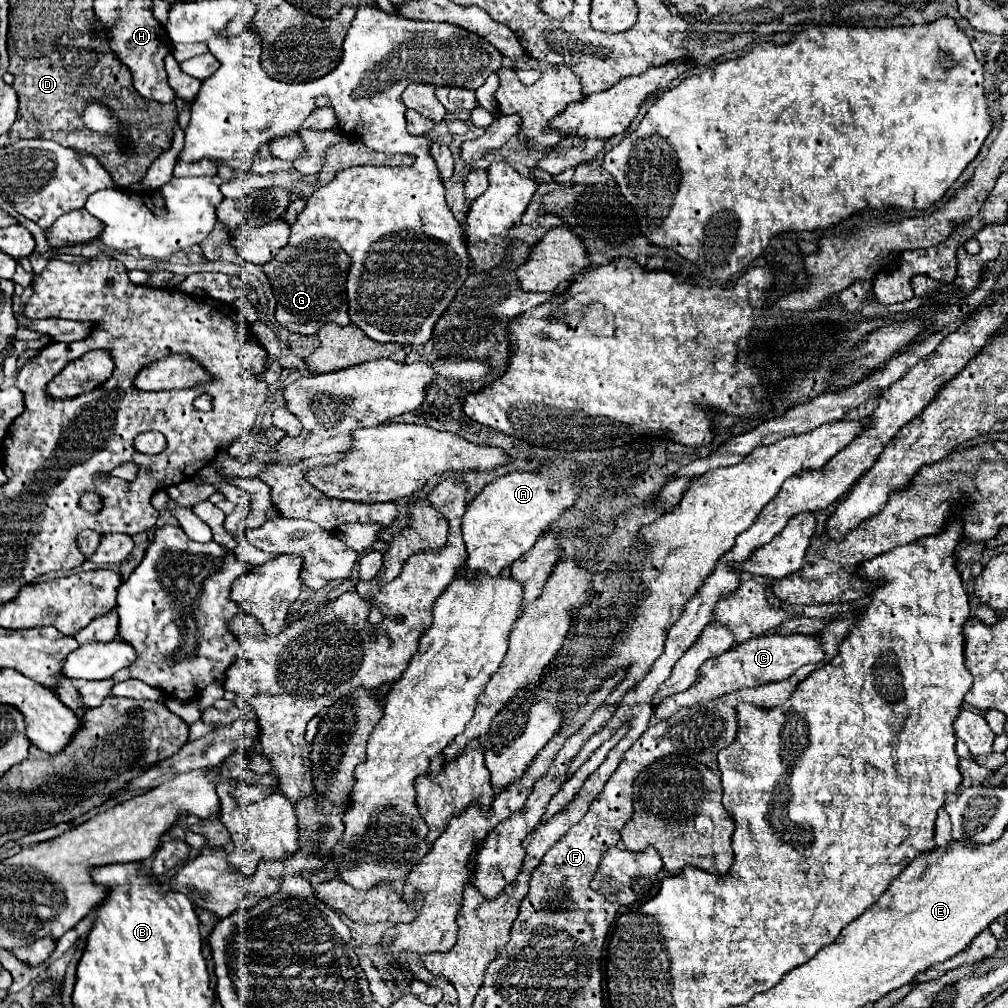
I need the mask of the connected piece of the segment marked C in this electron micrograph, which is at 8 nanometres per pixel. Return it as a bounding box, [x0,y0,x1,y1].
[654,635,824,721]

